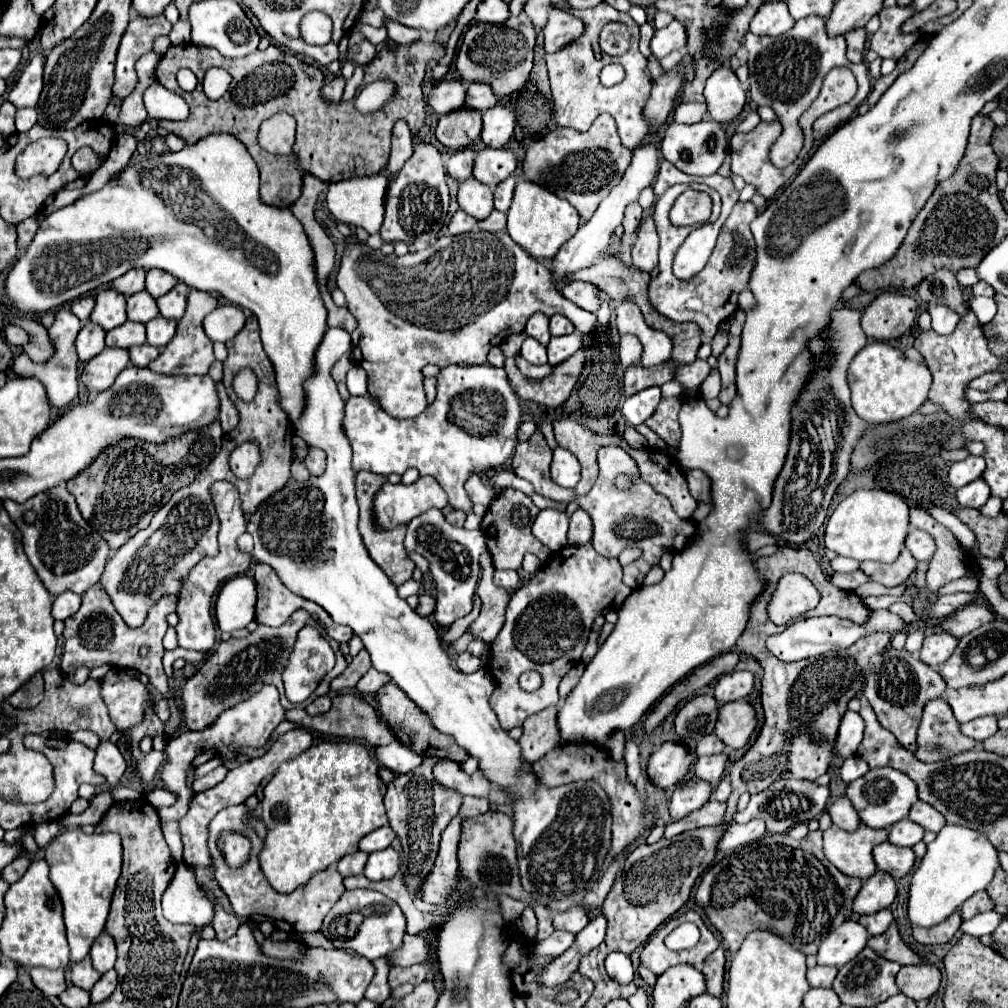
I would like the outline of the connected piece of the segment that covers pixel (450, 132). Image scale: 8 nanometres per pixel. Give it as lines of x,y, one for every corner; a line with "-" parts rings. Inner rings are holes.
462,108
440,116
436,126
436,138
444,146
460,150
474,144
480,136
480,130
482,130
482,112

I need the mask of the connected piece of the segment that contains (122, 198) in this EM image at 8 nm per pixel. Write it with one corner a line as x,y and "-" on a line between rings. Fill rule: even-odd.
210,134
180,152
136,160
102,190
82,196
42,220
36,238
8,272
6,294
10,306
18,314
44,314
110,284
130,268
166,270
190,288
216,292
230,304
254,312
260,322
264,350
276,370
280,406
294,422
304,410
302,382
314,372
314,352
328,328
326,308
318,292
314,250
302,224
290,208
264,204
258,186
256,162
244,144
228,134

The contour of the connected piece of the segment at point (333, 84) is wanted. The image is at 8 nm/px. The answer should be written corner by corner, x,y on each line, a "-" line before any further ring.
336,76
336,78
332,78
330,82
326,82
324,86
322,86
322,98
326,100
326,102
338,102
340,100
340,96
342,96
342,90
344,90
344,78
342,76

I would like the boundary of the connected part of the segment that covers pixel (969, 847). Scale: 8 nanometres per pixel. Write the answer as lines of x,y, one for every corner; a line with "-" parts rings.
944,826
938,832
938,838
928,844
926,856
912,874
908,898
910,924
930,928
944,922
974,892
986,890
998,866
998,852
984,836
964,826

